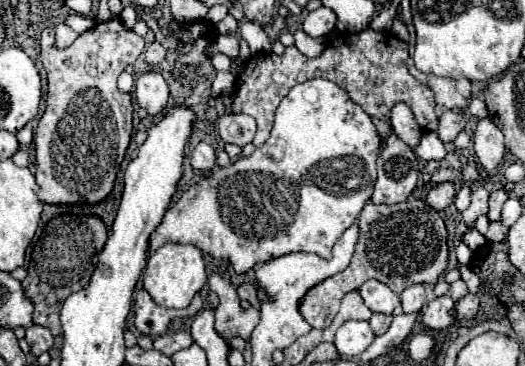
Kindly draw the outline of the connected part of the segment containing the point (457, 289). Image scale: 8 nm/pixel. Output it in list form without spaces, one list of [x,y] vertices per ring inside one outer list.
[[[459,279],[450,285],[448,294],[455,302],[457,302],[457,300],[460,300],[461,298],[463,298],[463,296],[466,296],[468,293],[469,291],[466,284],[463,282],[463,280]]]

